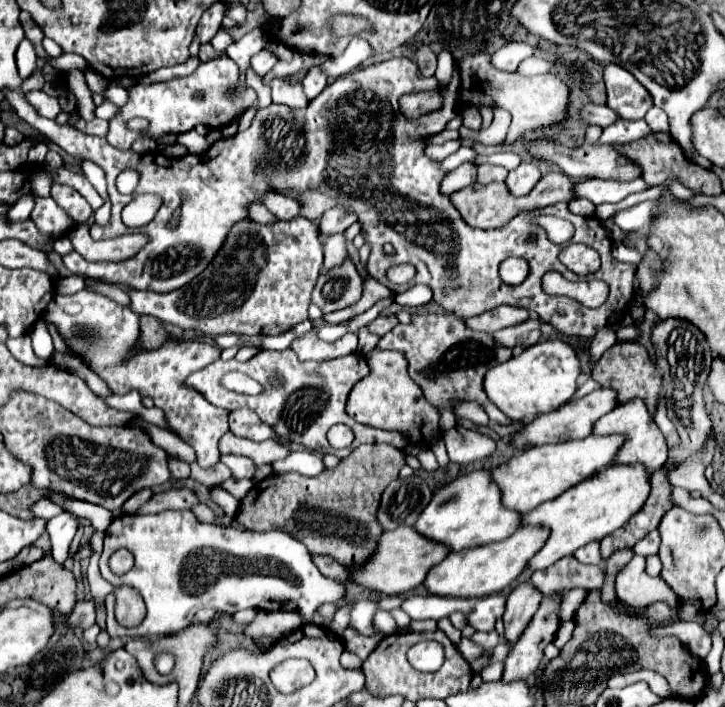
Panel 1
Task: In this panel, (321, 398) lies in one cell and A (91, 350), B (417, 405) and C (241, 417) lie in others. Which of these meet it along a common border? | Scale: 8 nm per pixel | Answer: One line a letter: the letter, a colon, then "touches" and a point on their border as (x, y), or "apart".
A: touches (200, 392)
B: touches (366, 424)
C: touches (258, 417)

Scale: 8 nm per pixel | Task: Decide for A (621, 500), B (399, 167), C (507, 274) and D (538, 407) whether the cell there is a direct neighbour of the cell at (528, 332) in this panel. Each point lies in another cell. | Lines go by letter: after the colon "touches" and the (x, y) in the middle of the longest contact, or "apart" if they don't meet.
A: apart
B: touches (538, 317)
C: apart
D: touches (529, 346)

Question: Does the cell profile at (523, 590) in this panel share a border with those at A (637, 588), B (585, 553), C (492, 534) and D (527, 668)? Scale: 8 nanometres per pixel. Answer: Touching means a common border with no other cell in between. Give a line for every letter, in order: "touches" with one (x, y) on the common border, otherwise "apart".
A: apart
B: apart
C: apart
D: touches (528, 622)

